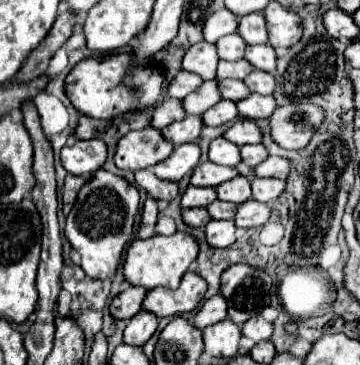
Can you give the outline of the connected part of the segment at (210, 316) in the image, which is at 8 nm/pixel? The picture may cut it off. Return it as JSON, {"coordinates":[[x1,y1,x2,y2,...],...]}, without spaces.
{"coordinates":[[216,294,204,302,204,306,200,308,200,312,194,318,194,324,200,328,206,328,224,318,226,318,226,298,222,294]]}

